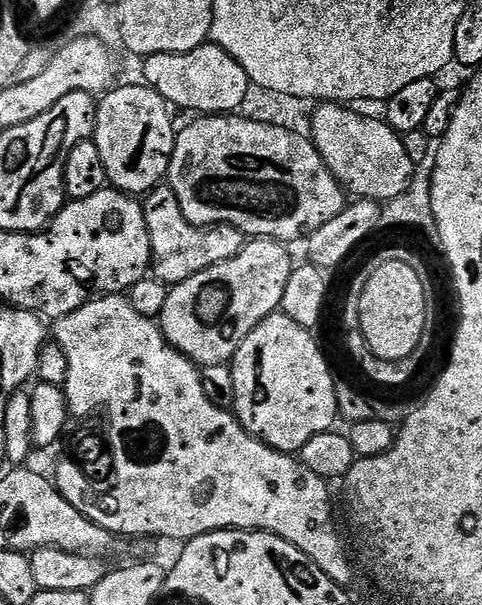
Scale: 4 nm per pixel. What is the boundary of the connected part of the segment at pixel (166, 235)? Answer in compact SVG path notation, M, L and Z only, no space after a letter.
M161 184L143 199L146 230L150 232L150 248L152 249L151 277L174 287L179 282L190 280L190 276L198 276L198 272L206 272L206 268L214 268L214 264L222 264L222 260L230 260L230 256L238 256L242 252L246 236L233 226L195 226L186 220L182 208L178 204L178 196L174 196L167 184Z

